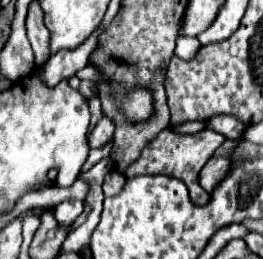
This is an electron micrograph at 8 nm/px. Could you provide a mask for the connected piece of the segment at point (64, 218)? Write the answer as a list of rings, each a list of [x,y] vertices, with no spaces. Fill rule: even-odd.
[[[70,200],[59,204],[54,208],[55,219],[59,225],[70,225],[83,212],[84,202],[81,200]]]

